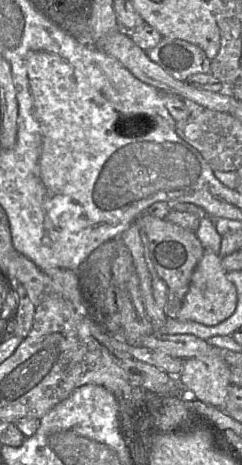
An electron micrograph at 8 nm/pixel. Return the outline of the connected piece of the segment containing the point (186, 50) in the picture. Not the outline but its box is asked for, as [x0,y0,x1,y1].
[146,37,211,81]

